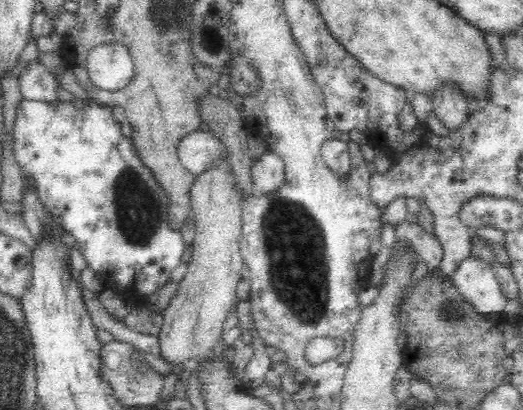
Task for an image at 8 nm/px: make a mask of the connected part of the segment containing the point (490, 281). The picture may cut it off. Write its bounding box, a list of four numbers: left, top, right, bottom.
[450,257,507,317]

